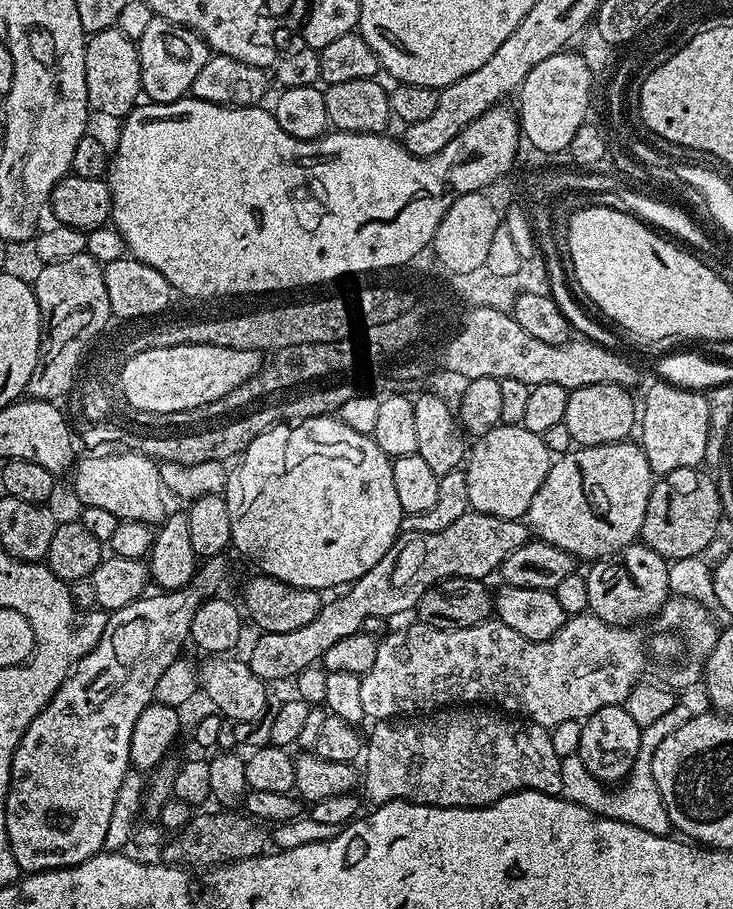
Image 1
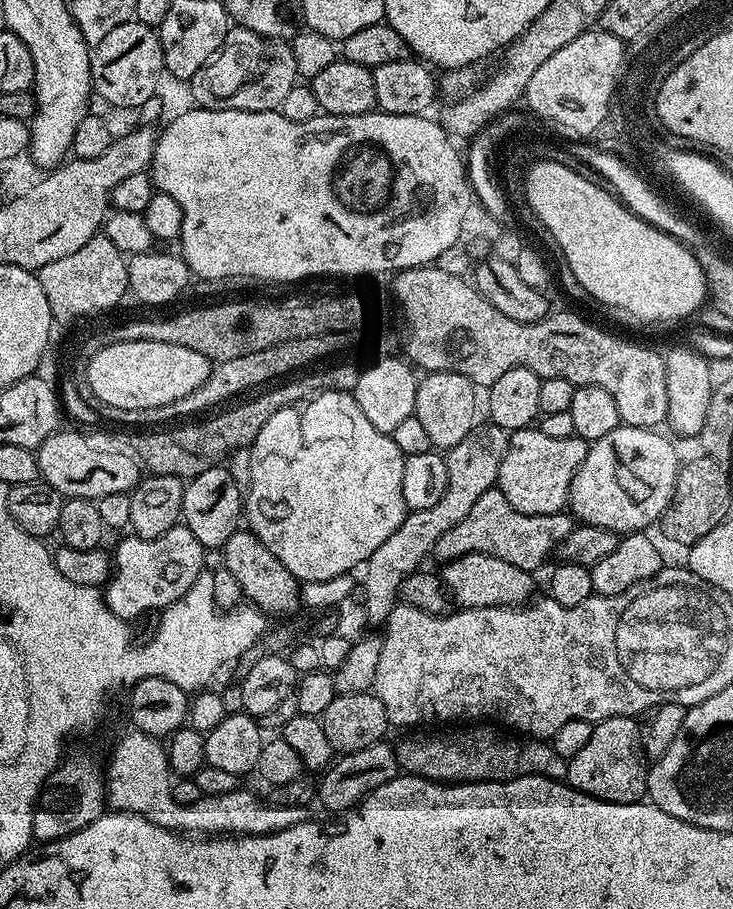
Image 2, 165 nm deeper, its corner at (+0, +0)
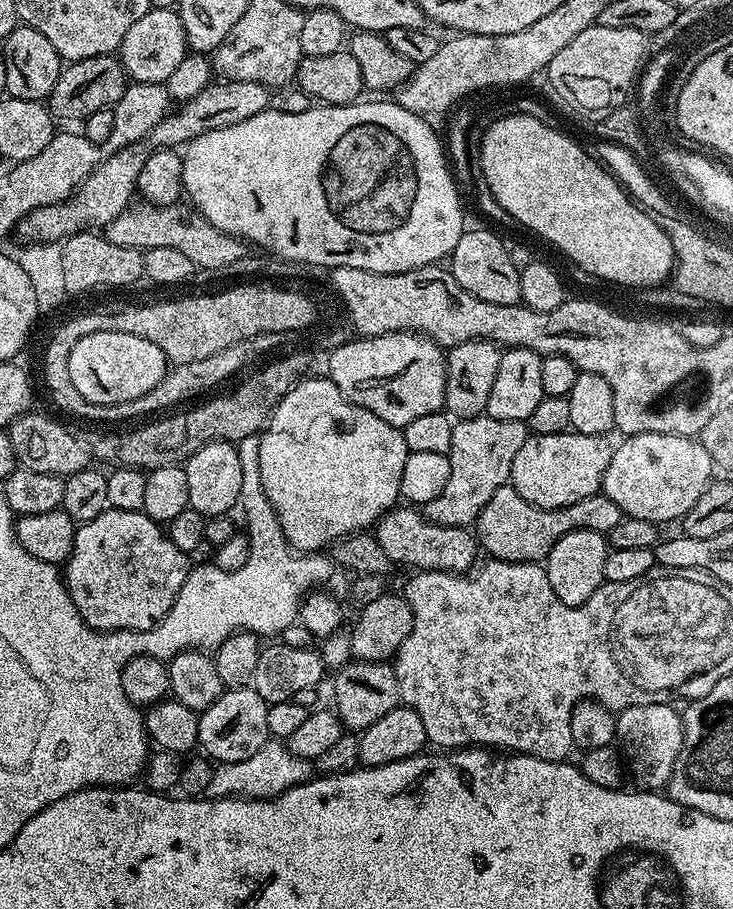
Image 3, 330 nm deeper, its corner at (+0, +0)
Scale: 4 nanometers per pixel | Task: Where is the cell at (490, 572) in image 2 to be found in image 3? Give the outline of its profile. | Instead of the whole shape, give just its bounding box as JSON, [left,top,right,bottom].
[374,506,478,574]

